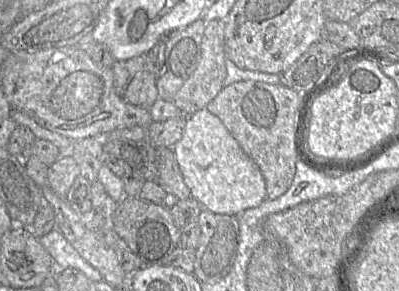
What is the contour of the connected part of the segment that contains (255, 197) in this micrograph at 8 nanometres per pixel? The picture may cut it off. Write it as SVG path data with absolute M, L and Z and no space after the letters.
M207 108L197 111L196 113L188 116L185 122L185 129L183 132L182 138L173 146L173 152L175 154L176 160L178 162L180 171L183 176L183 180L186 186L190 189L191 197L196 199L202 206L203 209L209 210L218 214L227 214L227 215L239 215L243 211L249 208L258 207L266 198L266 184L264 177L260 171L258 165L243 151L240 144L237 140L231 135L228 129L225 127L223 122L216 115L208 111Z

